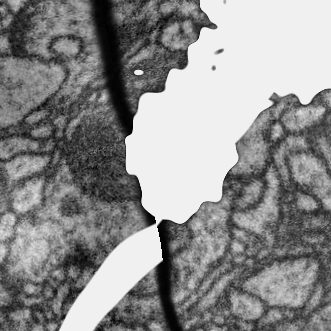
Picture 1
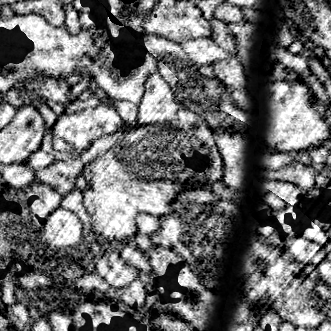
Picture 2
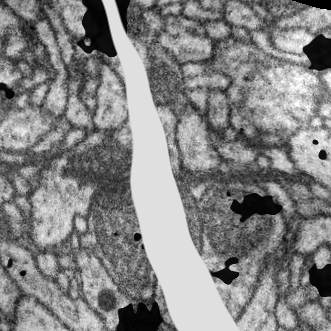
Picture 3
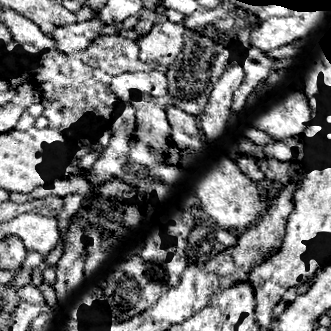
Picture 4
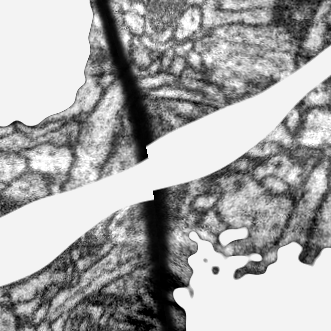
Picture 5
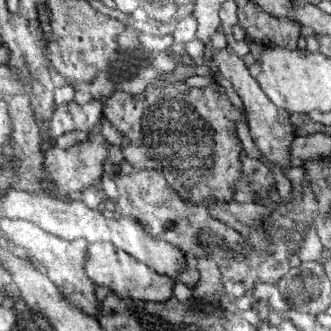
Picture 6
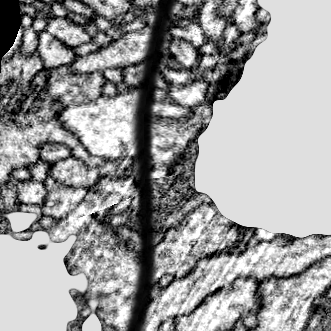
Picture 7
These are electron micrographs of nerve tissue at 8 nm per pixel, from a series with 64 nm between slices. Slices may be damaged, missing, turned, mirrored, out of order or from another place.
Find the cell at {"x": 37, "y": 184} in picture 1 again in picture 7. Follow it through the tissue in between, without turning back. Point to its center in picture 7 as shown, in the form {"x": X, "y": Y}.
{"x": 61, "y": 200}

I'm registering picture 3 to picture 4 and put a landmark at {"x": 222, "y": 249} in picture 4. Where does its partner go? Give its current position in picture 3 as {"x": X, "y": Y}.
{"x": 49, "y": 270}

